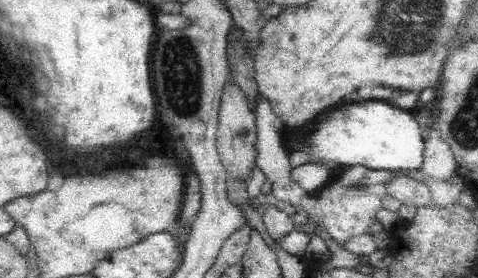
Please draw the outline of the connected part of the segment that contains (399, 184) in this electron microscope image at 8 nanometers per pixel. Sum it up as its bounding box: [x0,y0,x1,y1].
[386,173,432,207]

